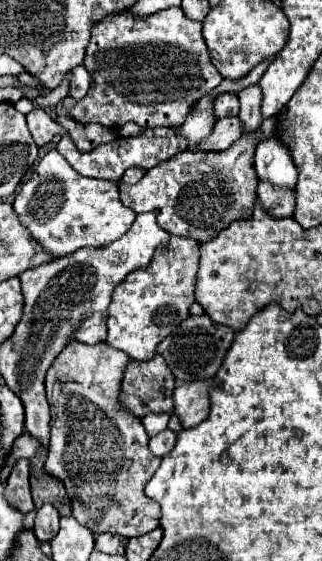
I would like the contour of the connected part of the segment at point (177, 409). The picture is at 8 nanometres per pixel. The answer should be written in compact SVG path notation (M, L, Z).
M210 382L176 384L176 388L172 392L174 416L180 418L182 428L192 428L206 418L208 408L210 408L208 386L210 386Z

